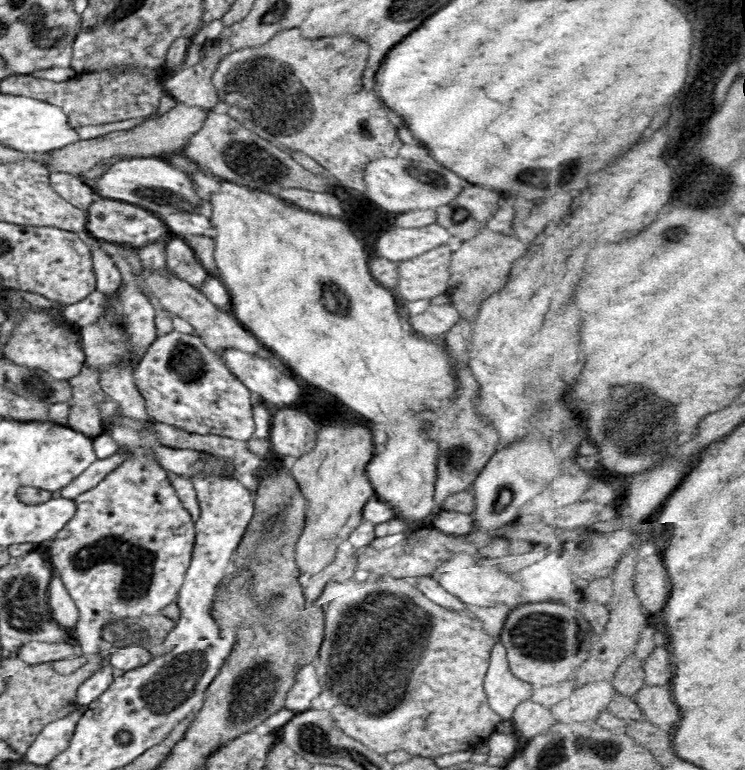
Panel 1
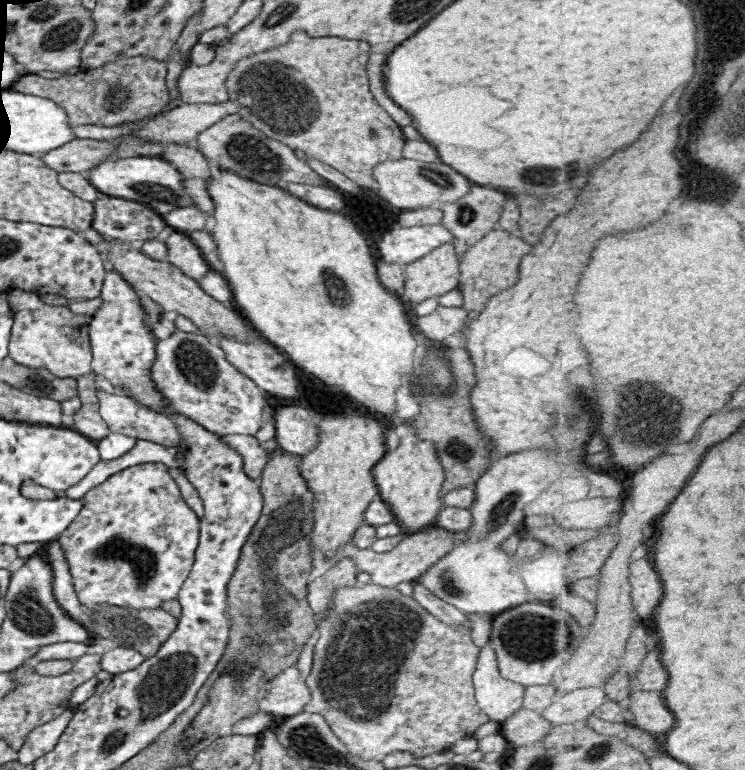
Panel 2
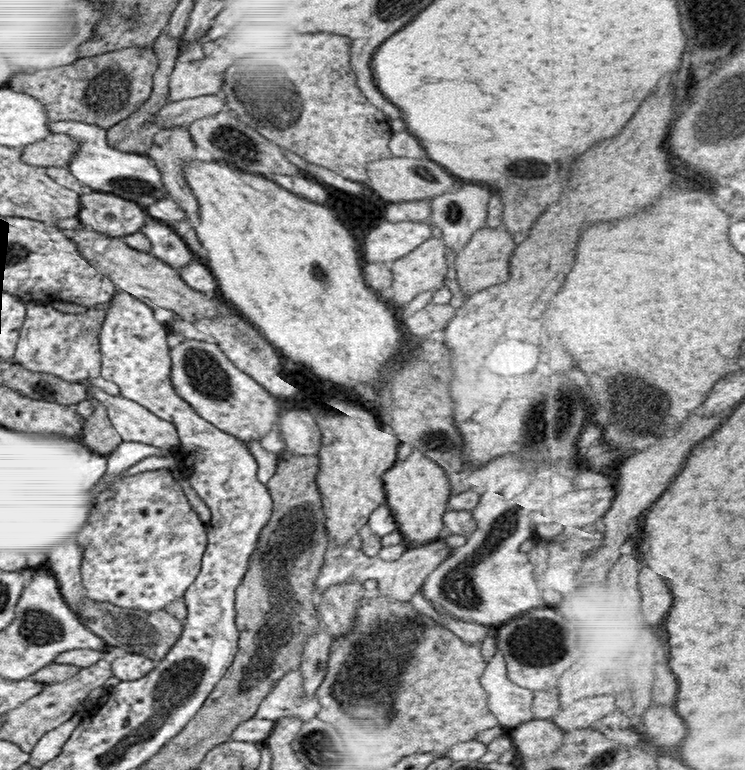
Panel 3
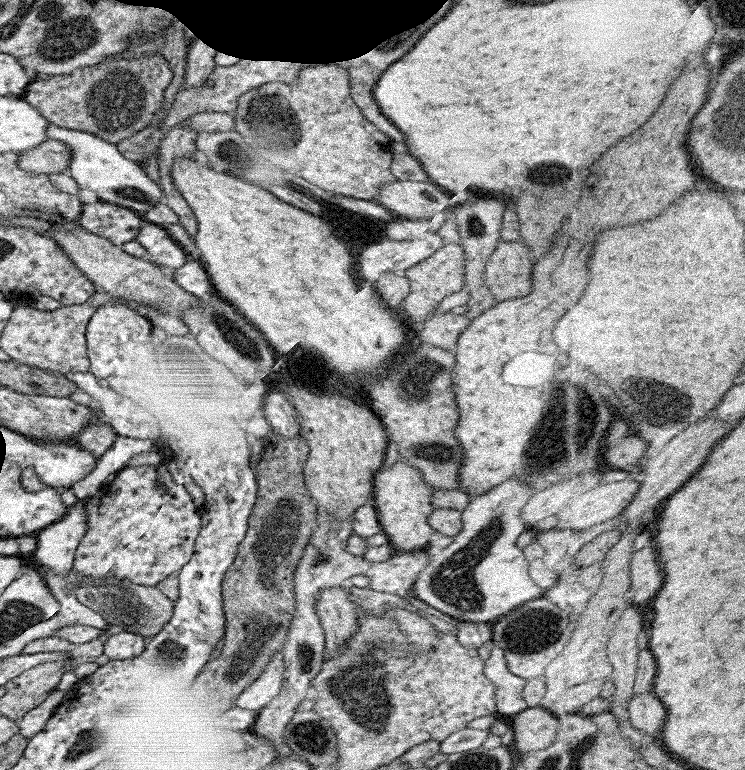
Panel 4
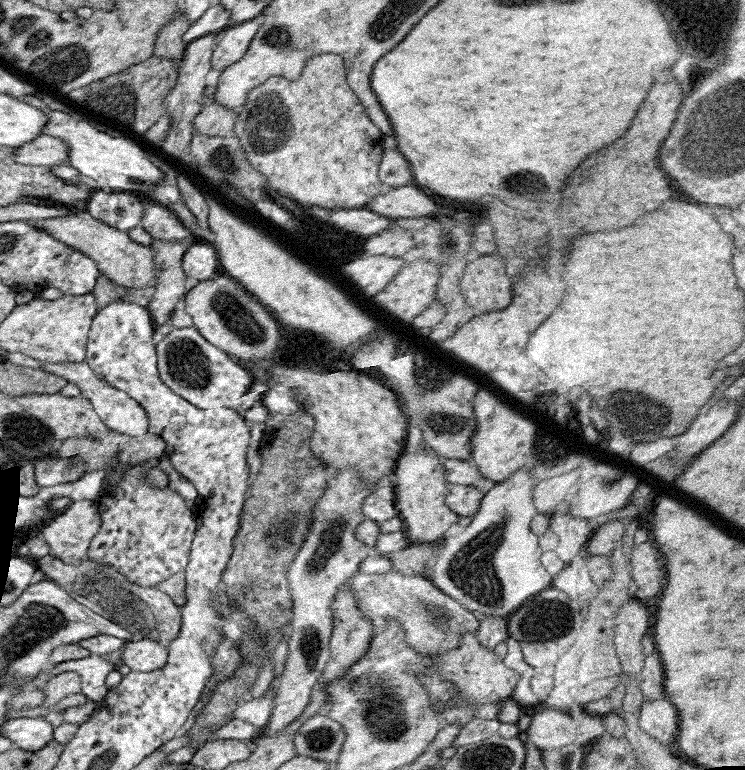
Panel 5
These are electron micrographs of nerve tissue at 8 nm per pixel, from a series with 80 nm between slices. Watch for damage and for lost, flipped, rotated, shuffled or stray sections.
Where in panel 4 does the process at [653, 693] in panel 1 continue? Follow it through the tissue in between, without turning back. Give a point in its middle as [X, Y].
[646, 712]

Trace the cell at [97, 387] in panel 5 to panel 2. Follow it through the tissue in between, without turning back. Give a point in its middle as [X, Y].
[124, 416]

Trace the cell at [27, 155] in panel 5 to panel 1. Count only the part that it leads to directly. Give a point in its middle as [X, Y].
[154, 138]

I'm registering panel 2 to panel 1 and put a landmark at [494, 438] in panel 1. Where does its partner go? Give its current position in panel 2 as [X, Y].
[502, 436]

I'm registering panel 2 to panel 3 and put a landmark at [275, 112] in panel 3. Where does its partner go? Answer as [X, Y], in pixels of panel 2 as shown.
[286, 117]

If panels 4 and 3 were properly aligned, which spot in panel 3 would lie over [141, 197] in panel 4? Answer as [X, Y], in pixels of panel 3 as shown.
[135, 189]

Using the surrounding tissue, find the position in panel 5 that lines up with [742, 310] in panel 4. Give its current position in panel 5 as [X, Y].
[729, 317]

